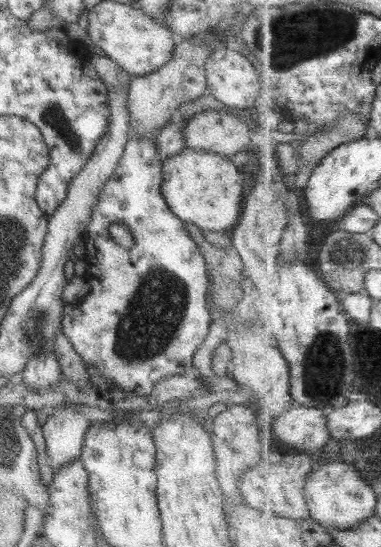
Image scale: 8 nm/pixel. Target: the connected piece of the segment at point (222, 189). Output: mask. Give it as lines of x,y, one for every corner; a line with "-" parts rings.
185,147
179,154
172,156
163,164
162,172
163,197
173,215
183,220
185,224
197,226
201,231
209,230
219,233
230,232
235,228
243,213
245,193
249,185
248,176
238,166
238,159

